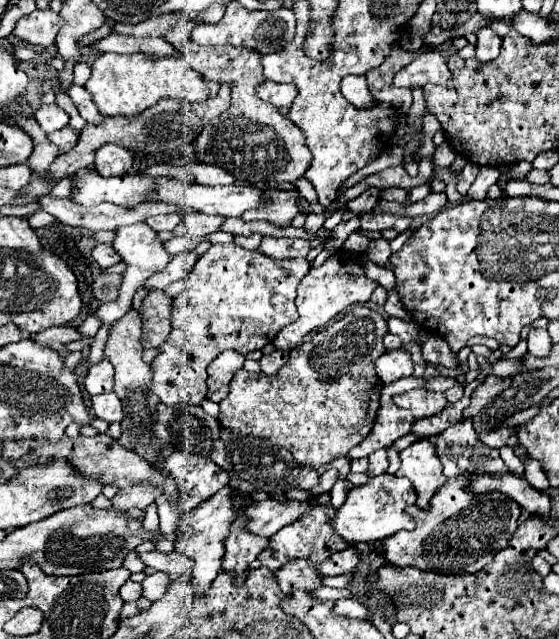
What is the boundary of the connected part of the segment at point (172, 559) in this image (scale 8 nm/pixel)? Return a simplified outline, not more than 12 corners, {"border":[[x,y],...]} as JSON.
{"border":[[141,553],[141,561],[173,579],[189,573],[193,561],[187,555]]}

